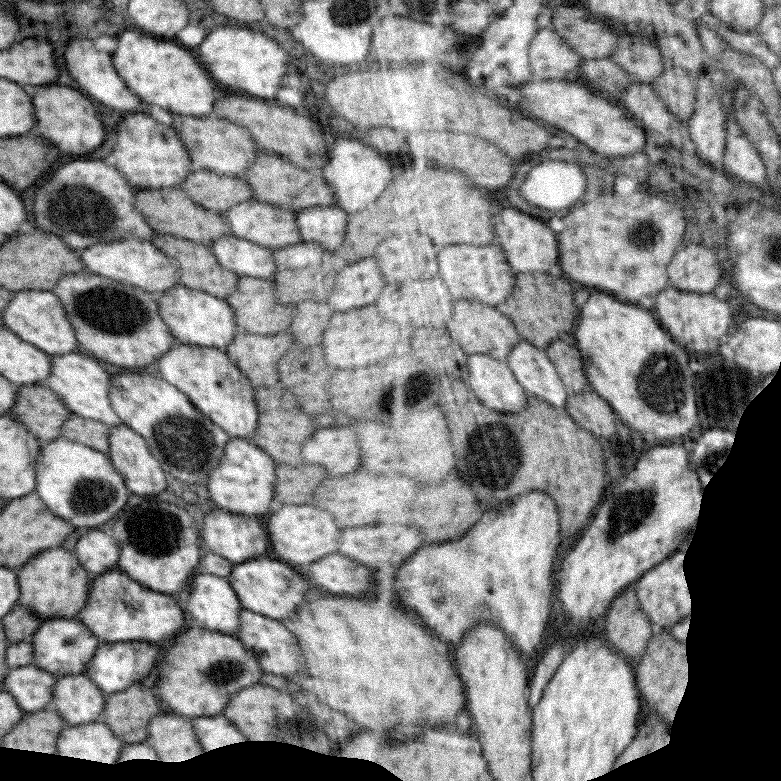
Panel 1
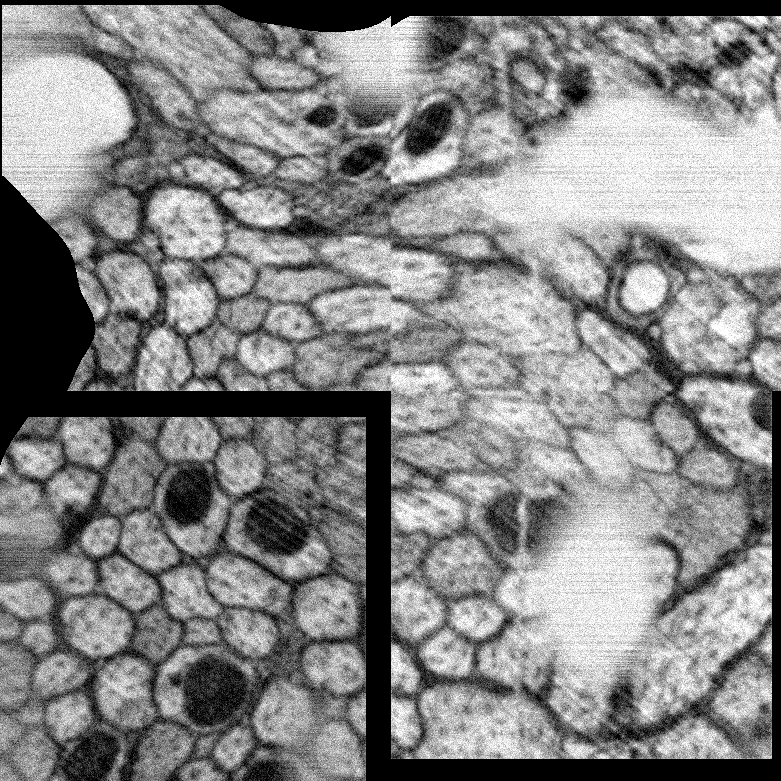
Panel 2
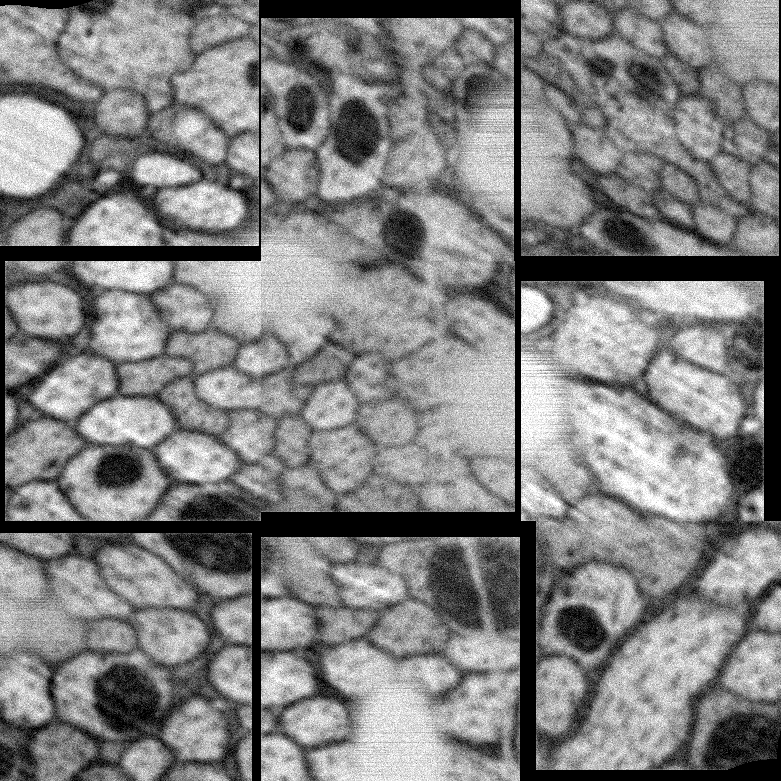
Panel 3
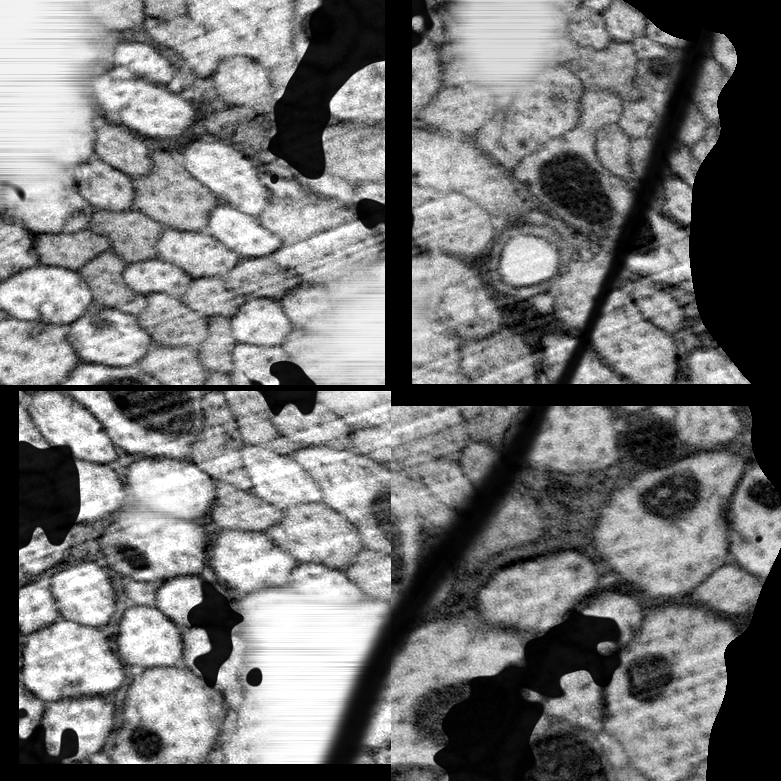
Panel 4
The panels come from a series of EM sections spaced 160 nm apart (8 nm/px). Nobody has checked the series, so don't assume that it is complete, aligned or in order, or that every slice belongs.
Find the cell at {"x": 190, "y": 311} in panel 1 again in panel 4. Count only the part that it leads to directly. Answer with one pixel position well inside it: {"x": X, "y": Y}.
{"x": 103, "y": 338}

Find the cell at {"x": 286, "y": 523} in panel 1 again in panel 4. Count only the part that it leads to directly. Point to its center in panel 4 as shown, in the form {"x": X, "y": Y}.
{"x": 245, "y": 559}

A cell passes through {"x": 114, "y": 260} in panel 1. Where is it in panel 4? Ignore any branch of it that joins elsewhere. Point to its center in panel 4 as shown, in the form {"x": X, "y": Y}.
{"x": 20, "y": 297}

